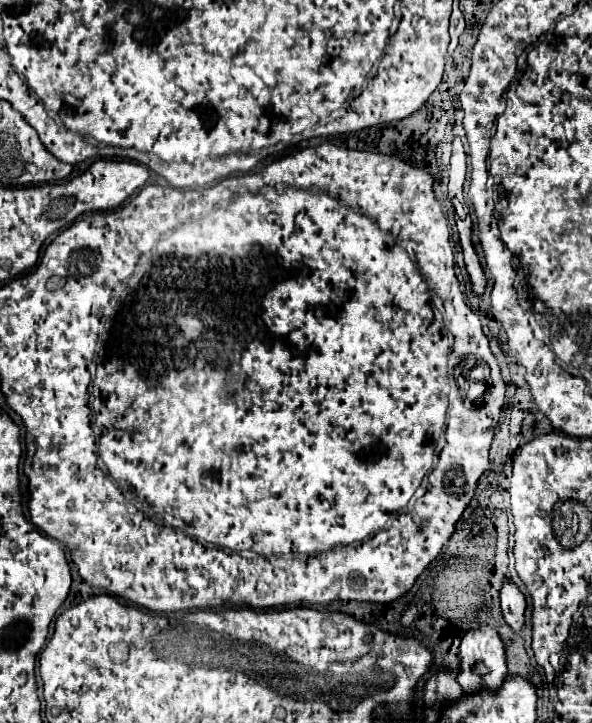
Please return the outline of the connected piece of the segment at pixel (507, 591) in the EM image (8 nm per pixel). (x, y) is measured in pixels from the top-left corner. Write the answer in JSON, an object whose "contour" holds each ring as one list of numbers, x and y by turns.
{"contour":[[506,577,504,585,500,589,500,605,502,605,502,615,504,619,510,623,510,627,518,633,522,629,524,623,524,609,526,609,526,601,522,591,518,589,518,585]]}

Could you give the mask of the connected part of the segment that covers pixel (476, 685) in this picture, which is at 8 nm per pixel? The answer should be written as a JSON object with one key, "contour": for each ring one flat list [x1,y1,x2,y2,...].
{"contour":[[488,625,466,631,460,643,458,671,458,683,462,689,496,689,502,683,506,671,506,649,498,631]]}

